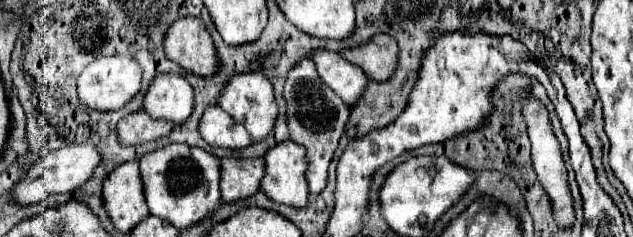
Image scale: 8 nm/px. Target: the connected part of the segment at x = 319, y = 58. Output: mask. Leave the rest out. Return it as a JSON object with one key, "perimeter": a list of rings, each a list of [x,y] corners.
{"perimeter":[[[320,48],[312,50],[310,58],[316,64],[318,76],[324,80],[324,84],[328,84],[328,88],[332,88],[346,104],[354,104],[356,100],[360,100],[370,80],[360,68],[340,58],[336,52]]]}

